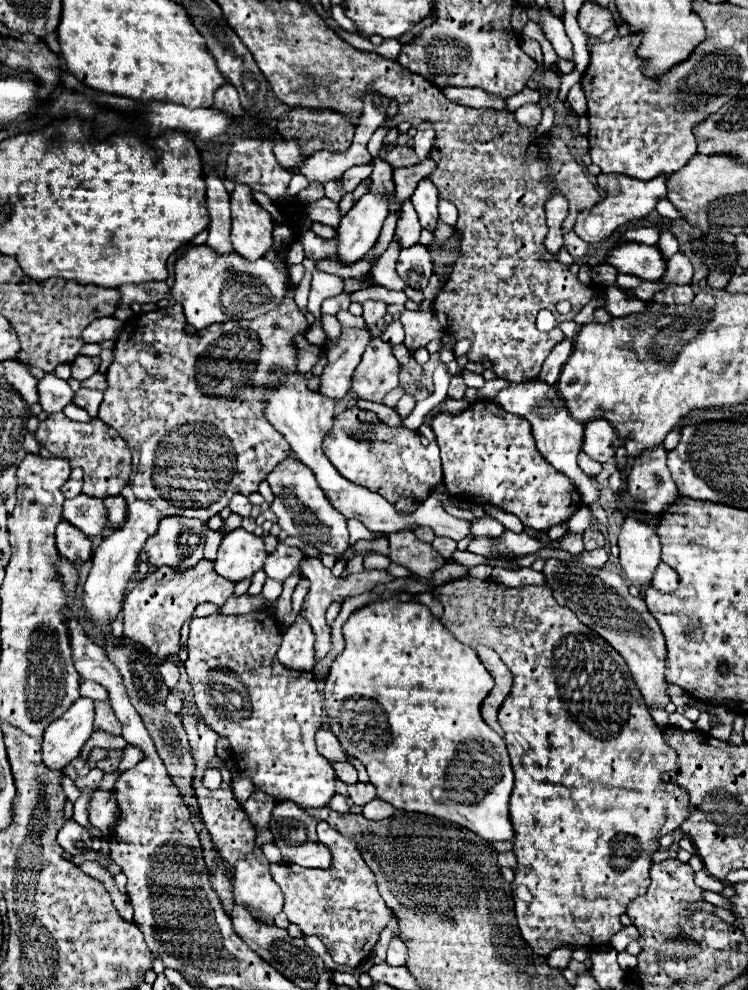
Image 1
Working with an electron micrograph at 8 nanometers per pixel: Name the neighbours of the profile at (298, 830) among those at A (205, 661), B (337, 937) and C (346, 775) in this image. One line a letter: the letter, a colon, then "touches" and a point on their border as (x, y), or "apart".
A: touches (291, 802)
B: touches (322, 843)
C: apart

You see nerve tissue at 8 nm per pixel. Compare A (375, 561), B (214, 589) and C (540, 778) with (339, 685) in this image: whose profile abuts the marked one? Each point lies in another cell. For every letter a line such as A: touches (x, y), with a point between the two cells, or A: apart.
A: apart
B: apart
C: touches (512, 788)

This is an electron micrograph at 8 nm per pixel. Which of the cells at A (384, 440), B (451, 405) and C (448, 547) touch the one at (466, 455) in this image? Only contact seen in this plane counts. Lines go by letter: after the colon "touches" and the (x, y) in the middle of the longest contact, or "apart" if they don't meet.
A: touches (440, 459)
B: touches (454, 412)
C: apart

